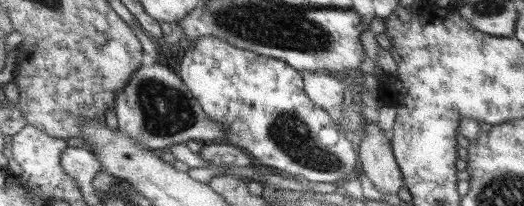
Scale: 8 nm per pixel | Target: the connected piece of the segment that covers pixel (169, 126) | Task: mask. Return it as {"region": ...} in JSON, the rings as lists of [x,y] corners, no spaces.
{"region":[[[158,62],[142,65],[113,103],[120,130],[158,152],[164,151],[169,144],[186,143],[190,139],[207,143],[223,142],[225,138],[223,126],[206,116],[182,77]]]}

